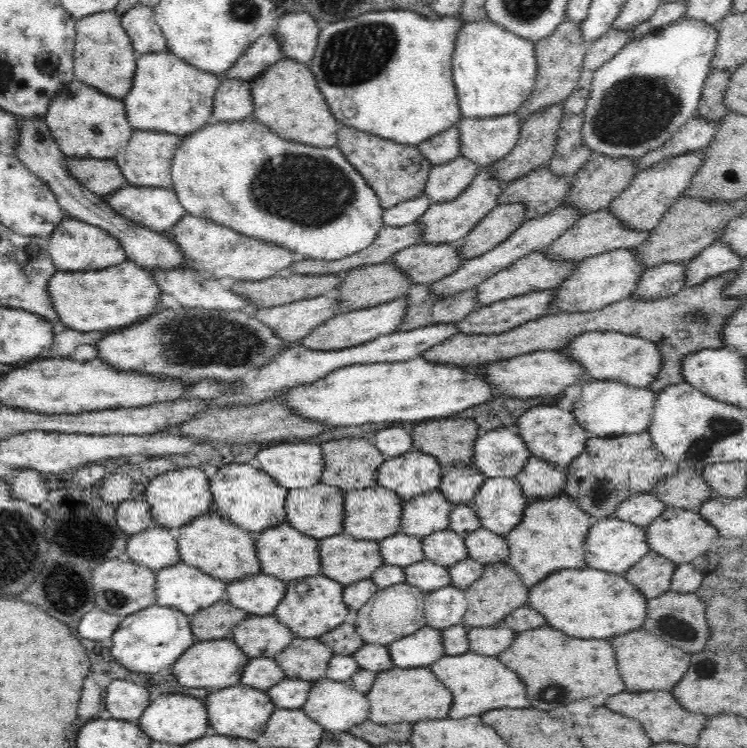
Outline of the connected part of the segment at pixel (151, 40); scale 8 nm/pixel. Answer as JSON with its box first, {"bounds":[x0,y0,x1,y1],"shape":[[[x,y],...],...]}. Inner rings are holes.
{"bounds":[121,4,168,55],"shape":[[[139,4],[130,8],[121,15],[121,25],[138,55],[168,50],[165,34],[156,24],[152,7]]]}

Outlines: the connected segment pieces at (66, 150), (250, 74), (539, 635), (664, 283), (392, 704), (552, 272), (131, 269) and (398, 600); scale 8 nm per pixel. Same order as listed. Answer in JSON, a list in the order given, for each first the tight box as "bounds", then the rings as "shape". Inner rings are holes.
[{"bounds":[44,80,132,159],"shape":[[[76,80],[53,98],[44,119],[63,154],[77,159],[112,159],[132,136],[122,100],[110,98],[96,87]]]},{"bounds":[218,35,282,80],"shape":[[[264,35],[255,40],[250,48],[227,70],[218,74],[221,80],[255,80],[260,73],[282,59],[281,48],[275,35]]]},{"bounds":[496,626,624,710],"shape":[[[542,626],[516,634],[510,648],[496,657],[502,664],[518,672],[526,686],[530,706],[538,710],[554,710],[578,698],[592,698],[594,706],[602,706],[604,700],[612,696],[610,692],[624,690],[624,682],[618,678],[616,654],[606,640],[570,638],[554,628]]]},{"bounds":[632,261,686,300],"shape":[[[686,261],[663,262],[646,268],[632,295],[644,299],[658,300],[678,294],[686,287]]]},{"bounds":[365,667,453,724],"shape":[[[392,667],[389,671],[379,672],[372,688],[365,695],[369,702],[368,719],[376,724],[446,718],[453,701],[453,694],[434,676],[429,667]]]},{"bounds":[476,251,577,308],"shape":[[[542,251],[531,252],[520,260],[514,261],[514,264],[510,264],[508,268],[487,278],[482,284],[478,284],[476,287],[478,289],[478,308],[529,292],[556,289],[574,274],[577,264],[574,261],[560,261],[560,259],[546,257],[546,253]]]},{"bounds":[48,260,163,332],"shape":[[[126,260],[96,271],[56,270],[48,282],[48,293],[59,321],[67,327],[80,332],[114,332],[154,314],[158,298],[163,292],[152,271]]]},{"bounds":[354,583,426,646],"shape":[[[398,583],[378,589],[376,594],[357,612],[354,626],[368,644],[388,646],[395,640],[426,626],[424,591],[408,583]]]}]

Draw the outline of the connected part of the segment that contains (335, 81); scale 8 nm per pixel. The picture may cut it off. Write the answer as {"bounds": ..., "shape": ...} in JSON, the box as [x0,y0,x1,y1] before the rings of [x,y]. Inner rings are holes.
{"bounds":[308,9,463,146],"shape":[[[394,9],[366,12],[354,20],[334,22],[326,28],[321,26],[317,47],[308,65],[316,77],[318,88],[328,100],[332,114],[342,122],[341,126],[354,127],[396,144],[418,146],[439,132],[453,127],[462,118],[453,81],[452,55],[458,30],[463,25],[458,14],[431,20],[402,9],[398,9],[398,12]],[[344,98],[356,104],[356,114],[338,114]]]}

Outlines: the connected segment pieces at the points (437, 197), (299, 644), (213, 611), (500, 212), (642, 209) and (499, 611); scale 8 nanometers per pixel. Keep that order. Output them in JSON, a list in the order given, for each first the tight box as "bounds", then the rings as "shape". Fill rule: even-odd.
[{"bounds":[423,155,479,203],"shape":[[[462,155],[446,164],[433,166],[423,194],[430,197],[431,203],[454,200],[470,186],[479,167]]]},{"bounds":[274,637,333,681],"shape":[[[295,637],[274,659],[280,664],[286,679],[315,681],[325,676],[333,653],[318,639]]]},{"bounds":[189,599,249,641],"shape":[[[220,599],[212,606],[195,612],[189,621],[195,638],[204,641],[229,638],[232,628],[249,616],[248,612]]]},{"bounds":[460,201,527,261],"shape":[[[518,201],[496,205],[462,240],[460,257],[466,261],[473,259],[508,240],[527,221],[524,212],[524,203]]]},{"bounds":[608,150,704,231],"shape":[[[704,150],[686,152],[670,157],[650,168],[640,170],[630,182],[630,186],[615,198],[608,206],[608,211],[618,217],[626,227],[636,231],[652,231],[660,224],[660,220],[668,208],[685,192],[692,180],[692,176],[698,172],[704,161]]]},{"bounds":[462,561,529,628],"shape":[[[494,561],[483,567],[482,576],[464,590],[468,599],[468,608],[462,624],[468,628],[501,625],[510,612],[527,604],[529,590],[522,582],[521,576],[510,565]]]}]

